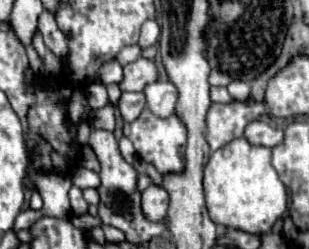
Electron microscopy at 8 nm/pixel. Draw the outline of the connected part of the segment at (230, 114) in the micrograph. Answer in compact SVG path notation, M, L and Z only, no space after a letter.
M214 103L212 105L212 151L220 149L222 145L230 143L232 139L238 139L244 135L244 127L254 121L258 115L268 113L266 105L254 103Z

